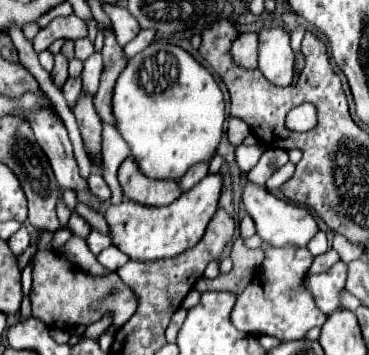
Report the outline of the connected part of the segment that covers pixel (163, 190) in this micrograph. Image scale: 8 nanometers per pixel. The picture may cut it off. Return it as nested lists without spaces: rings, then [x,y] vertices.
[[[127,157],[121,163],[121,171],[117,171],[117,179],[121,177],[123,197],[141,205],[161,207],[169,205],[175,197],[181,195],[177,181],[157,181],[141,175],[133,157]]]

